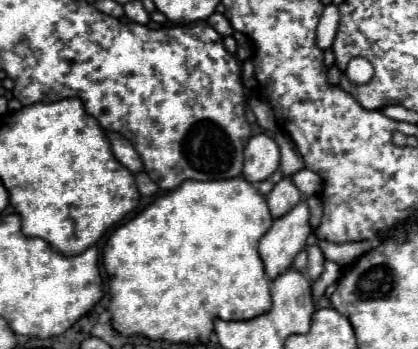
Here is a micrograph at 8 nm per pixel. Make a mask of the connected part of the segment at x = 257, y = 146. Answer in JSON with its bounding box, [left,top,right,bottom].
[242,135,280,183]

